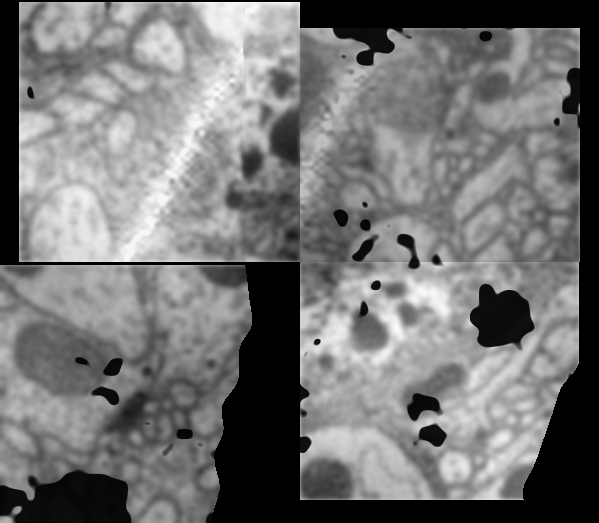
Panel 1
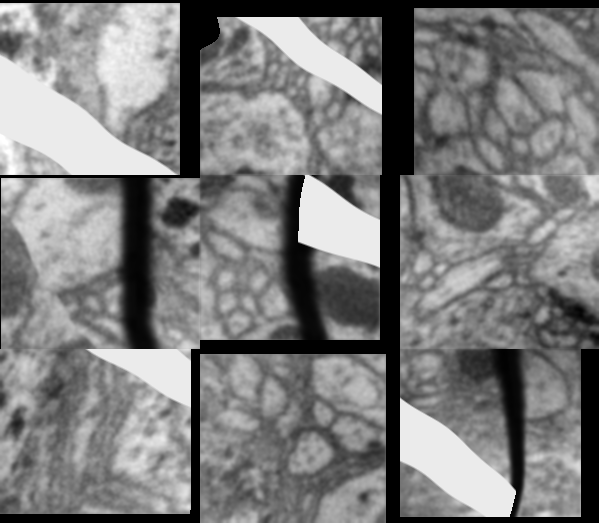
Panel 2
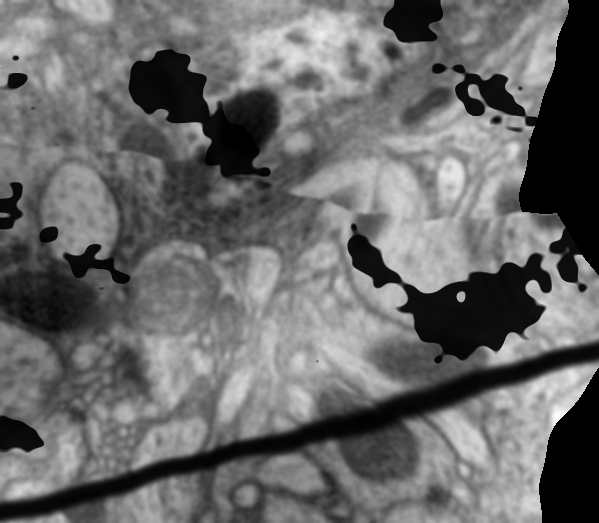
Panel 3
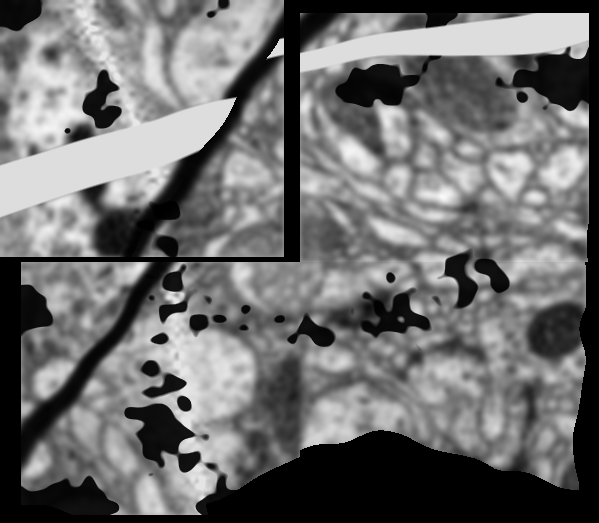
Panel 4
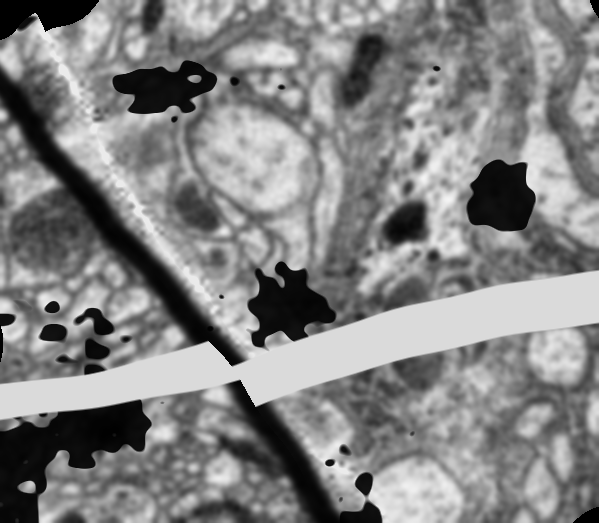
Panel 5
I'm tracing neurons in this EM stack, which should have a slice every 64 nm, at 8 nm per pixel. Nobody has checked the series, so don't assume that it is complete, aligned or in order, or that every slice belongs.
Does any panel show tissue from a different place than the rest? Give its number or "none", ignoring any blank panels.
none

